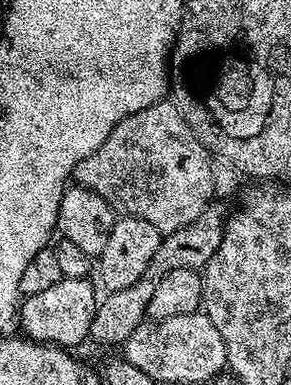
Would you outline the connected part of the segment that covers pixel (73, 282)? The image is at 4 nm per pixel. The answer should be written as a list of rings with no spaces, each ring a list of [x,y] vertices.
[[[62,278],[56,281],[56,285],[51,285],[49,289],[43,289],[41,293],[25,296],[20,303],[20,323],[22,319],[21,334],[27,339],[31,339],[33,343],[51,343],[53,347],[64,347],[67,349],[75,349],[82,342],[90,339],[90,326],[92,325],[92,317],[94,310],[98,308],[99,296],[94,295],[94,287],[90,284],[89,278],[68,279]]]

